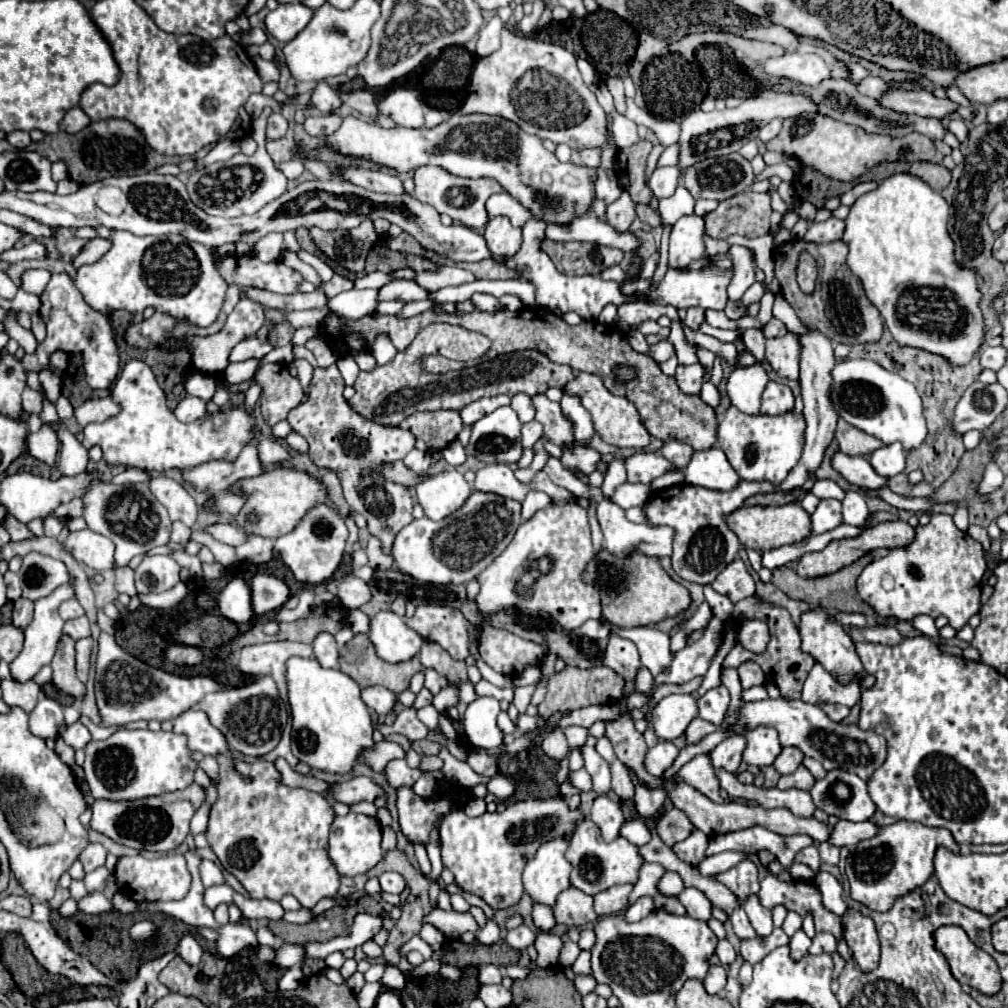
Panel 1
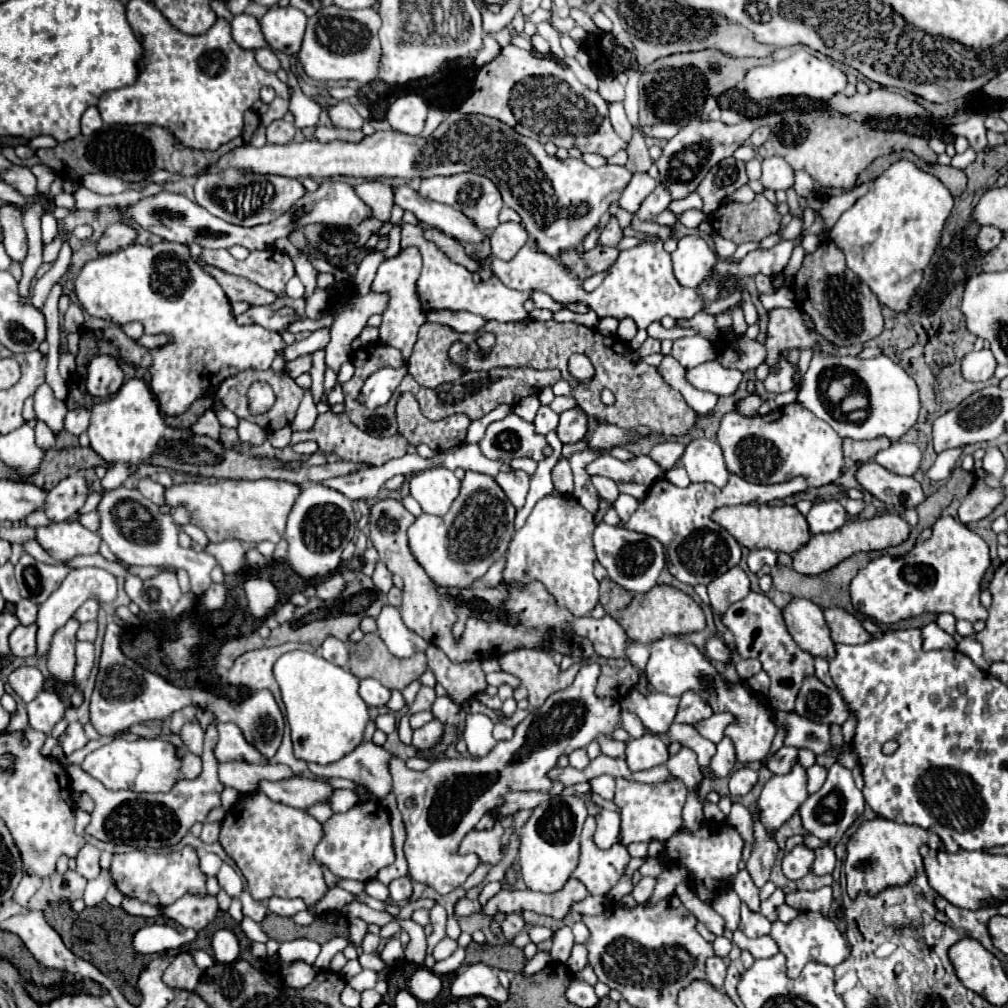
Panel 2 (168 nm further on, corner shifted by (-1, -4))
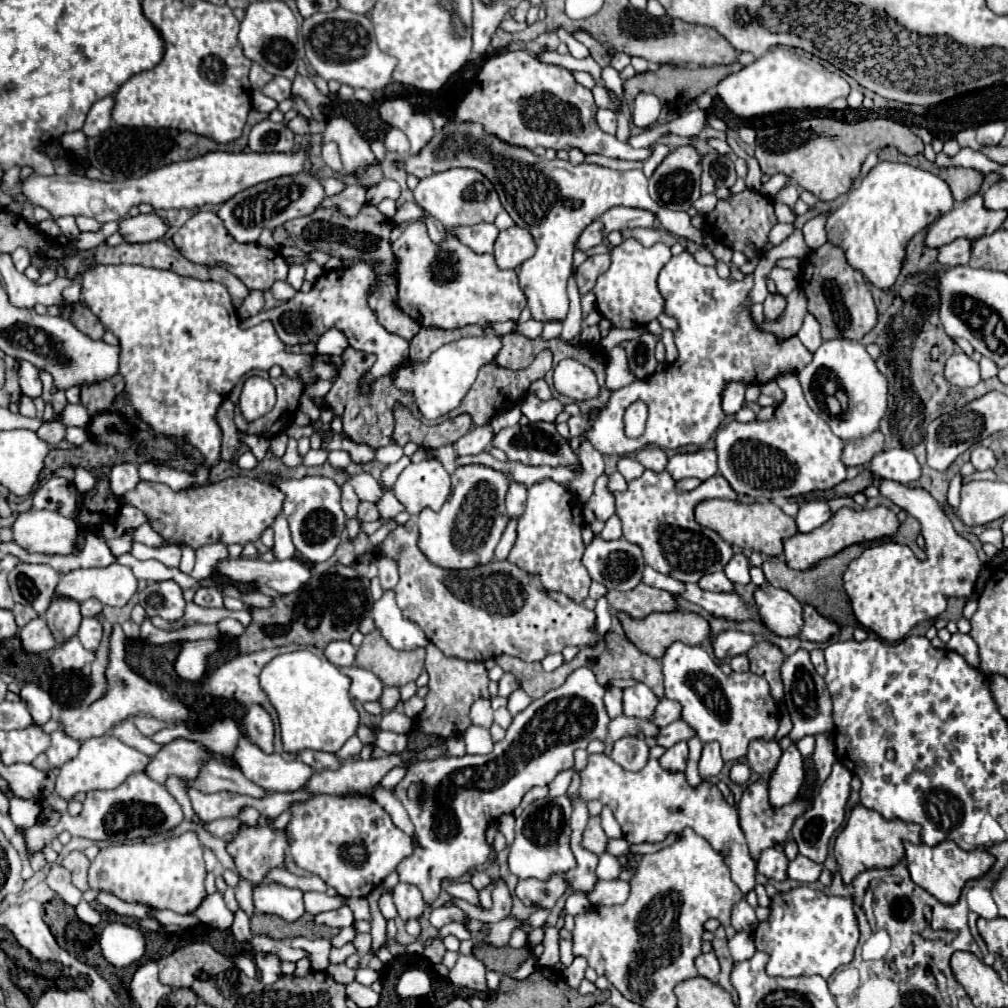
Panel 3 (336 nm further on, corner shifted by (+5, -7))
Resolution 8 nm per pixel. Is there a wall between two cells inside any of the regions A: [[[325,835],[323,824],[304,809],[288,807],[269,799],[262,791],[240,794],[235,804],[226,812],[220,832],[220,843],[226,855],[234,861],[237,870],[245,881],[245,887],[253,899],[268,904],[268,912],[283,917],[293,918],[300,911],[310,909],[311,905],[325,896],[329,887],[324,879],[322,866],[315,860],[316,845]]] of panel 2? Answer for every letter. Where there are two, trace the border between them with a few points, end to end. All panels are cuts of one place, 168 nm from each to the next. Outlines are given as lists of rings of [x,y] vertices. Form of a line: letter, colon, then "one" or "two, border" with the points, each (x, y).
A: two, border (267, 903), (274, 896), (284, 898), (299, 897), (308, 908)

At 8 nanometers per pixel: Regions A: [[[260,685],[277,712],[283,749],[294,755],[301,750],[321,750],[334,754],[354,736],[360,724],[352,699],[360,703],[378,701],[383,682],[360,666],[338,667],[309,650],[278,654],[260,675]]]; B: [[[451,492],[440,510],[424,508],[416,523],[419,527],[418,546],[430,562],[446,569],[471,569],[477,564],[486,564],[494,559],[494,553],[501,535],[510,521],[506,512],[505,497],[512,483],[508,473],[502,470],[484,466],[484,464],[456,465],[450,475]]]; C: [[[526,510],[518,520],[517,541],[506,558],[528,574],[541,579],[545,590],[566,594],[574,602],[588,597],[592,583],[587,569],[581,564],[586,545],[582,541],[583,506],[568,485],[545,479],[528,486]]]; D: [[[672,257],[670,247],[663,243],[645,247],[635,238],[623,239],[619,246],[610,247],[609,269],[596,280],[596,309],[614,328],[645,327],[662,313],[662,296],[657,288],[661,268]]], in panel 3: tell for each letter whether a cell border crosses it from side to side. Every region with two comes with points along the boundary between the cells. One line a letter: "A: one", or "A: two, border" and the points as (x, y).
A: two, border (340, 667), (349, 678), (348, 692), (352, 698)
B: one
C: one
D: one

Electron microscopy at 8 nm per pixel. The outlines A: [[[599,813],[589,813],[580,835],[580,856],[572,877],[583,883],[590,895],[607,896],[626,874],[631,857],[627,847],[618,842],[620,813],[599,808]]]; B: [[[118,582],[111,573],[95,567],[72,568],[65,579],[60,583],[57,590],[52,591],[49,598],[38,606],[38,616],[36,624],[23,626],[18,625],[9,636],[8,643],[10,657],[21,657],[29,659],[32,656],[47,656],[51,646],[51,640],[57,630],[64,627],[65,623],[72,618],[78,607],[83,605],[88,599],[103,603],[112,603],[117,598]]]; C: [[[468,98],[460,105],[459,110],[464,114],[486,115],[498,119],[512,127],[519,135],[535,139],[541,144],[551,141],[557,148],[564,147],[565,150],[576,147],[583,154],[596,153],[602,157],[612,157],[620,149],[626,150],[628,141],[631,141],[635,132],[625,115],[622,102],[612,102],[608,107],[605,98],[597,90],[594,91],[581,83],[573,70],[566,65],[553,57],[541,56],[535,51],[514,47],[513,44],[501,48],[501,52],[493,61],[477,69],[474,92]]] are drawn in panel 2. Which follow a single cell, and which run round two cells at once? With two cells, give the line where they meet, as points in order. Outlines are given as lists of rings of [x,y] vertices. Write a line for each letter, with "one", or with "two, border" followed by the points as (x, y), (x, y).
A: two, border (593, 813), (594, 842), (601, 848), (618, 843)
B: two, border (36, 624), (35, 640), (35, 655)
C: two, border (608, 107), (607, 111), (612, 128), (627, 142)

